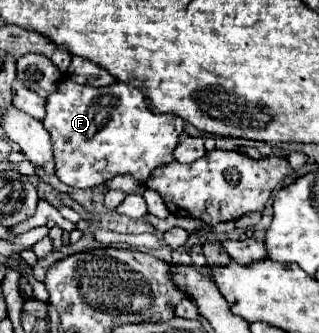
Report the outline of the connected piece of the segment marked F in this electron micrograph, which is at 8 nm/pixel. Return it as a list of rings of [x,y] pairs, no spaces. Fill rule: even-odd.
[[[63,78],[55,92],[47,96],[47,114],[43,120],[45,130],[51,134],[53,142],[53,160],[55,160],[55,176],[73,188],[91,188],[109,182],[113,176],[131,174],[135,180],[145,184],[149,174],[173,162],[173,150],[177,146],[179,134],[183,132],[183,120],[175,114],[153,114],[147,108],[145,94],[125,82],[115,82],[103,88],[89,88],[85,84],[77,84],[71,78]]]

